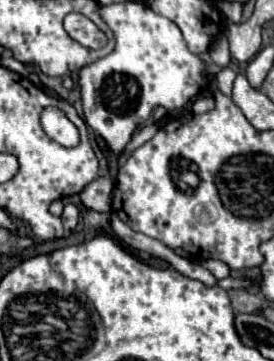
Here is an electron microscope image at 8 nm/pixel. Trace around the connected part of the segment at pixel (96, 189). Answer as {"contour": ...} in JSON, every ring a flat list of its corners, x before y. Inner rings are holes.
{"contour":[[101,176,95,182,91,182,79,196,87,208,97,210,97,212,109,212,111,192,113,192,113,180,109,176]]}

